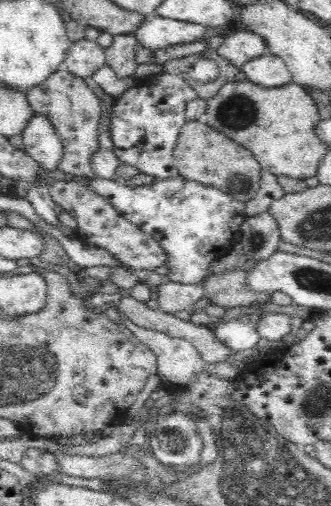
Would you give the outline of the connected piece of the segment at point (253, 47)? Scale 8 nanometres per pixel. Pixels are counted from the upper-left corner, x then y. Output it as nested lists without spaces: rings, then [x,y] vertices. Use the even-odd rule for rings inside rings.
[[[235,31],[221,38],[221,44],[214,50],[239,71],[249,60],[266,53],[266,41],[252,31]]]

